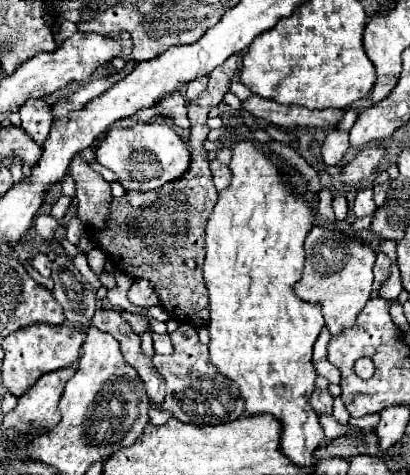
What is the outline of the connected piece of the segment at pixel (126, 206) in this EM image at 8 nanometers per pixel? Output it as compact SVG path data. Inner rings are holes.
M242 52L240 54L234 54L230 56L222 66L218 66L212 74L210 74L210 82L208 82L208 88L190 102L188 106L188 118L190 118L190 132L189 132L189 145L191 147L191 163L190 170L180 178L180 180L174 180L158 190L152 190L152 192L126 192L122 198L114 198L112 204L110 204L110 224L106 230L102 232L96 232L96 230L90 230L92 236L94 236L94 242L98 248L102 248L108 256L112 256L116 268L124 274L128 274L130 278L146 278L154 284L158 296L160 296L160 302L164 306L164 310L174 318L174 320L180 320L182 324L190 324L194 328L198 326L206 326L208 320L210 320L210 304L208 304L208 292L206 292L206 286L204 286L204 278L202 278L202 264L204 264L204 228L206 228L206 220L212 212L212 206L216 204L216 198L218 198L218 192L214 188L214 182L212 182L212 174L210 174L210 158L208 158L208 152L204 150L204 143L206 142L206 136L210 132L210 128L206 126L206 120L208 120L208 112L218 106L222 102L222 96L226 94L228 90L228 84L230 80L236 78L238 74L238 68L240 68L240 60L242 60ZM186 260L194 260L196 266L194 268L188 268L186 266Z

